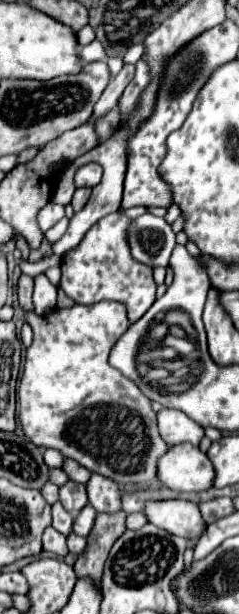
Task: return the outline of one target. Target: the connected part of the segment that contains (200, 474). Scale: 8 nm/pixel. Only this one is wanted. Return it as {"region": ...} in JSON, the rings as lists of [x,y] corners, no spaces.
{"region":[[[172,445],[158,461],[158,479],[174,491],[206,491],[214,485],[214,467],[198,447]]]}

